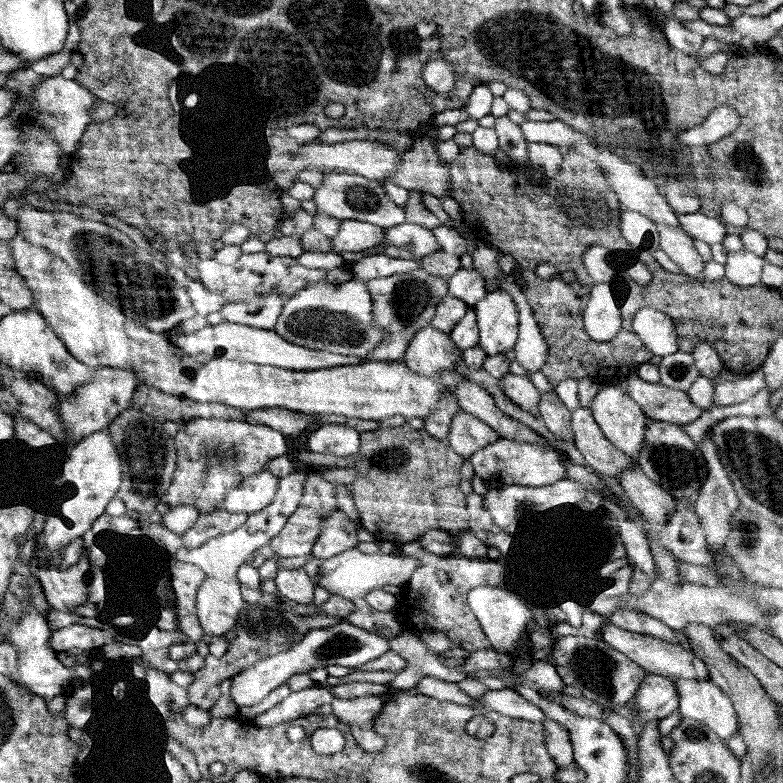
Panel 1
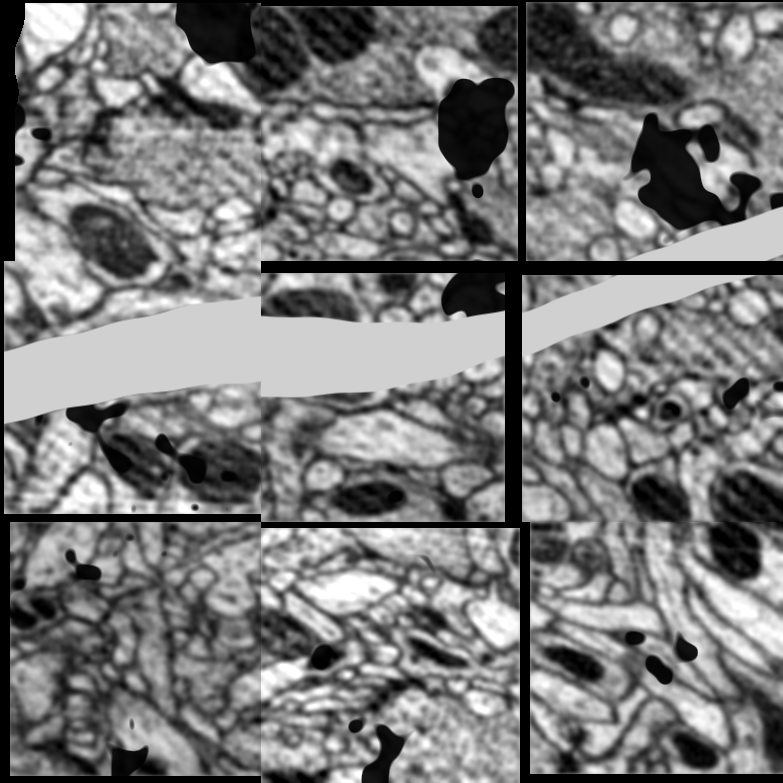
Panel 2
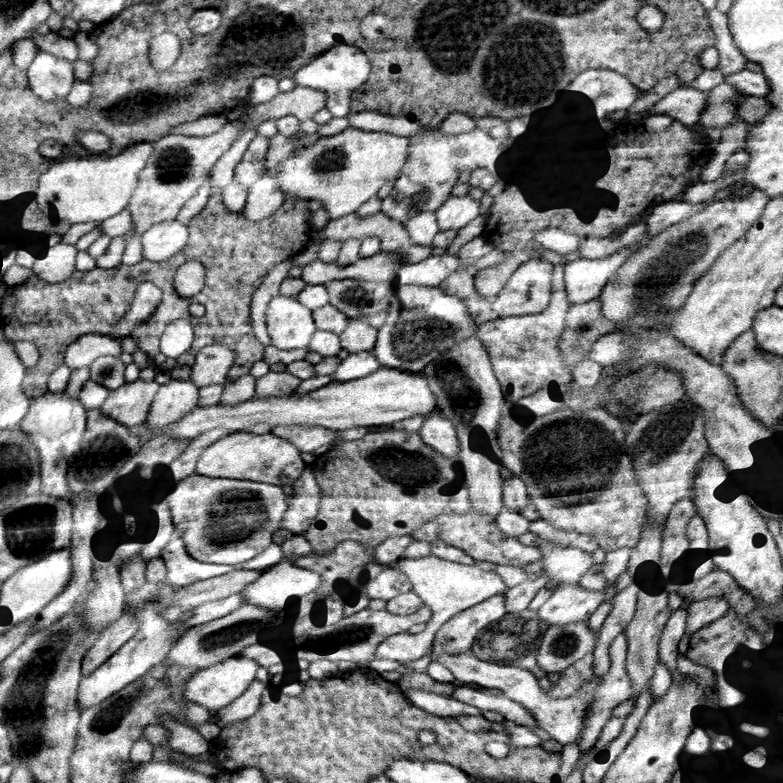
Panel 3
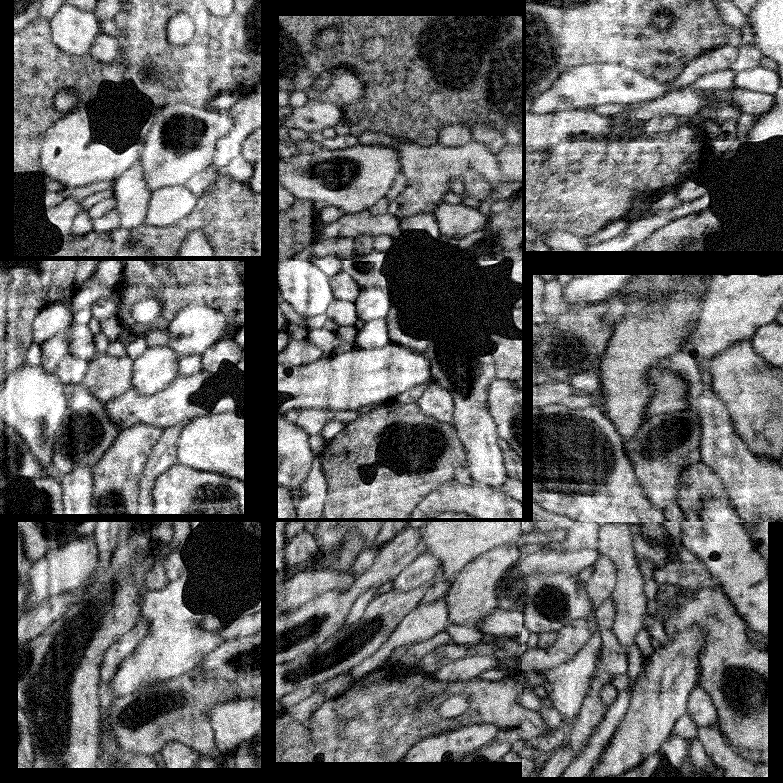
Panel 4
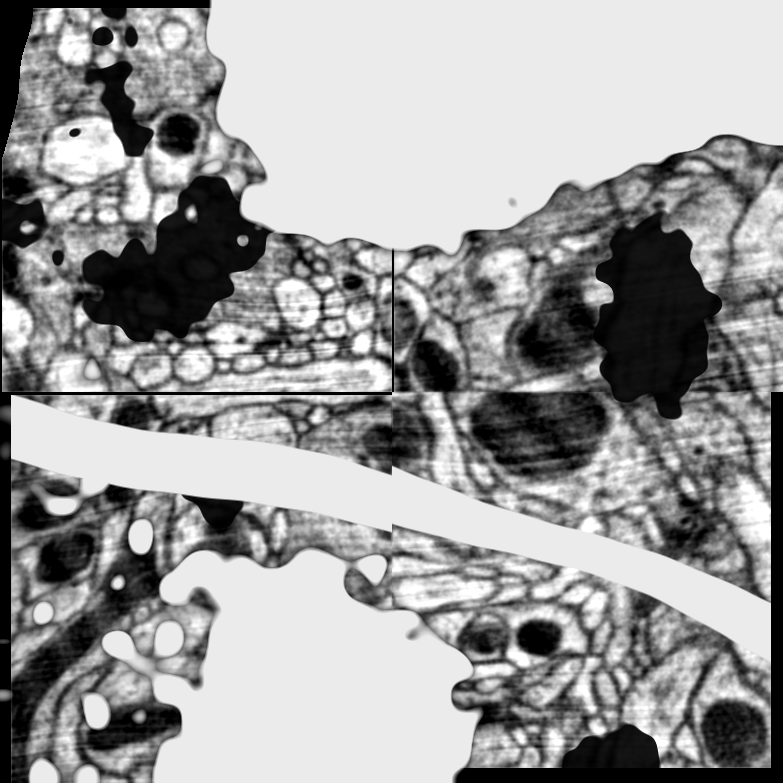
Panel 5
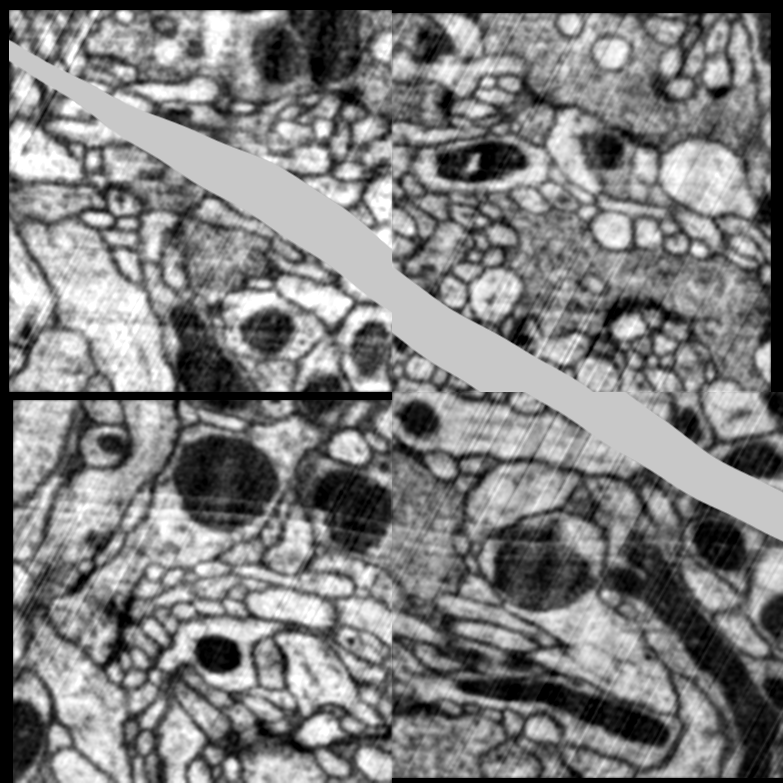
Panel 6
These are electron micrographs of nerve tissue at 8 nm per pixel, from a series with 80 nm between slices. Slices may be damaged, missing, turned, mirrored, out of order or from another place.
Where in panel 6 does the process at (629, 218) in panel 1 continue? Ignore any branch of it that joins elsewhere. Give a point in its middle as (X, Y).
(614, 231)

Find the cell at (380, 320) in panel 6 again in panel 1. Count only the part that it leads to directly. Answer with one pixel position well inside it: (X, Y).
(338, 318)

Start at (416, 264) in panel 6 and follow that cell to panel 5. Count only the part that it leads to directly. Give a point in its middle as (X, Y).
(352, 281)

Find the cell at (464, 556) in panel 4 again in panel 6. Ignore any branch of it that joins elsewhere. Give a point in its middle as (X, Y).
(311, 610)

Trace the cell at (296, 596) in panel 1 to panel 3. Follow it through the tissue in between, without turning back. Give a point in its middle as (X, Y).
(455, 636)

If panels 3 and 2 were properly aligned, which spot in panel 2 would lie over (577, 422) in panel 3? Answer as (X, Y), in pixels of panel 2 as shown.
(213, 444)

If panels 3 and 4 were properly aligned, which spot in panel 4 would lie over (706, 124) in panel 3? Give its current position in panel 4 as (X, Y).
(719, 122)

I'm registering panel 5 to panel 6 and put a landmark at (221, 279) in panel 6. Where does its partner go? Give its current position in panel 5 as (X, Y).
(533, 232)

